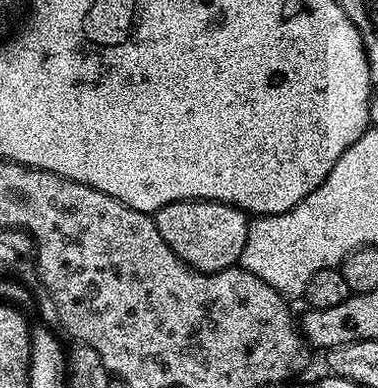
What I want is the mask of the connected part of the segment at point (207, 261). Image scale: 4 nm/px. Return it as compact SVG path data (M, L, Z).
M174 201L154 213L155 226L161 231L161 239L192 269L201 273L216 273L239 265L239 256L245 251L245 239L249 224L248 214L233 205L216 201Z

